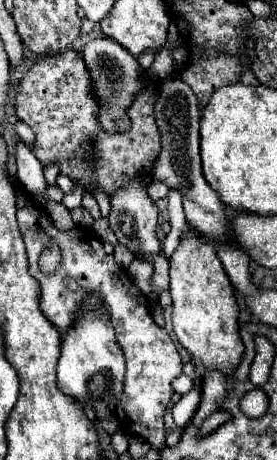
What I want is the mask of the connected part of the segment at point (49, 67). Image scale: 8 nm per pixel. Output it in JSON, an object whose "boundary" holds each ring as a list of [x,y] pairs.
{"boundary":[[[66,50],[48,58],[38,60],[36,64],[32,64],[20,78],[18,84],[18,92],[16,92],[16,114],[22,122],[26,122],[34,134],[34,146],[32,152],[36,154],[36,158],[42,162],[42,166],[48,164],[58,164],[60,174],[80,180],[90,192],[94,190],[102,190],[108,196],[112,196],[116,190],[120,190],[122,186],[126,186],[132,178],[150,178],[152,176],[152,168],[154,162],[162,150],[160,144],[160,132],[156,126],[156,116],[154,116],[154,104],[160,96],[160,80],[144,74],[142,76],[142,90],[134,96],[130,108],[128,108],[128,116],[130,118],[138,118],[138,122],[132,120],[132,128],[128,132],[106,132],[98,120],[98,112],[100,112],[100,100],[94,94],[94,80],[90,76],[90,70],[82,58],[80,52],[76,50]]]}

